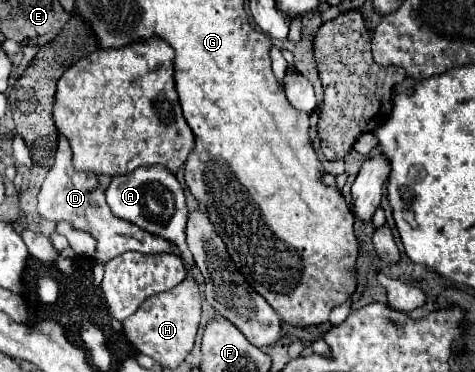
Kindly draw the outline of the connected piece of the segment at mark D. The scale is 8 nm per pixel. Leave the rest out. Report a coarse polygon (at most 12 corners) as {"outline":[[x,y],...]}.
{"outline":[[59,137],[37,213],[97,241],[95,263],[125,251],[171,251],[159,235],[111,215],[91,173]]}

